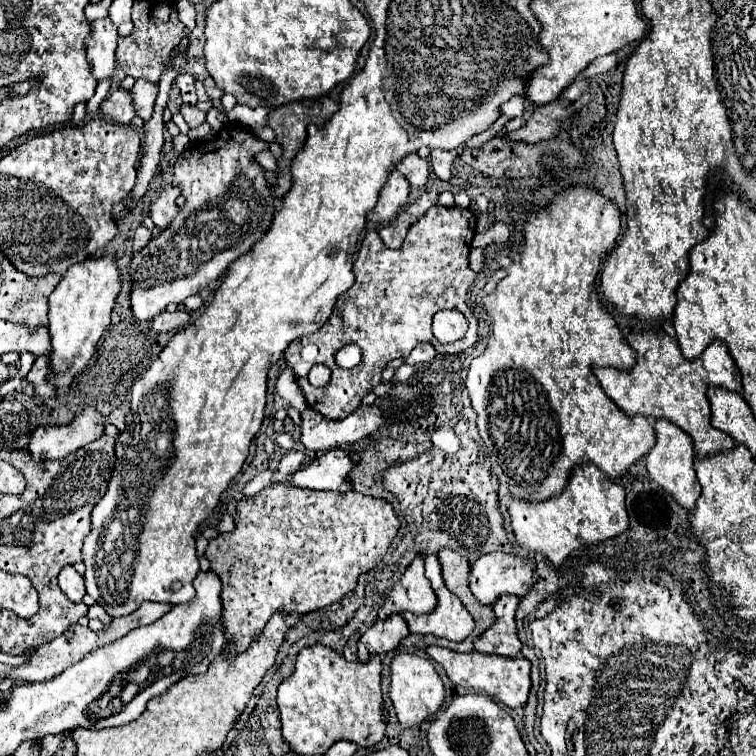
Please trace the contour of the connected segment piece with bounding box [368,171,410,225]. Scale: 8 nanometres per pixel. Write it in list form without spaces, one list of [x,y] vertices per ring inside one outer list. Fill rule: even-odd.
[[[392,171],[378,197],[376,207],[368,213],[368,219],[374,225],[386,225],[408,203],[408,193],[410,193],[408,181],[398,171]]]

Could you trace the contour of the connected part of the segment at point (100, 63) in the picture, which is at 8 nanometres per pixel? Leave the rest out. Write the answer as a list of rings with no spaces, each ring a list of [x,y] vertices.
[[[110,19],[92,21],[92,37],[88,39],[86,55],[96,81],[114,79],[116,39],[118,39],[118,31]]]

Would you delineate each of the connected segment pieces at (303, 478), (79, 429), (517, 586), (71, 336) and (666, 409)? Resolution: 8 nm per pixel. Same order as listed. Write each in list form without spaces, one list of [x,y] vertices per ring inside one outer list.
[[[334,449],[324,453],[322,457],[314,459],[308,467],[302,467],[296,471],[290,479],[290,485],[302,487],[302,489],[324,489],[324,491],[336,491],[346,481],[354,467],[352,451],[348,449]]]
[[[84,407],[68,425],[52,425],[52,427],[38,427],[30,439],[28,451],[36,459],[62,459],[68,453],[74,453],[78,447],[84,447],[92,441],[96,441],[104,433],[104,421],[102,413],[94,407]]]
[[[488,553],[482,555],[470,571],[470,589],[474,593],[474,597],[482,603],[492,607],[496,603],[496,597],[500,595],[516,595],[516,597],[524,597],[528,595],[528,591],[532,589],[532,585],[536,583],[536,561],[528,559],[528,557],[516,557],[516,555],[508,555],[508,553]]]
[[[104,253],[72,265],[62,277],[62,281],[58,283],[58,287],[54,289],[54,293],[50,295],[48,329],[52,339],[50,363],[54,373],[50,381],[56,383],[58,397],[64,395],[74,375],[80,373],[88,365],[90,357],[94,355],[96,343],[100,341],[102,333],[110,325],[110,313],[114,309],[120,289],[122,289],[122,279],[120,279],[120,269],[116,265],[116,257],[110,253]]]
[[[642,331],[636,335],[628,335],[630,347],[636,351],[638,359],[632,371],[616,371],[616,369],[596,369],[596,377],[604,389],[604,393],[626,413],[626,415],[644,415],[654,419],[668,419],[678,425],[692,437],[694,455],[708,457],[714,453],[724,453],[734,449],[732,437],[720,433],[710,425],[710,407],[708,407],[708,391],[710,385],[730,389],[734,393],[742,391],[742,375],[734,365],[734,359],[728,355],[724,343],[714,341],[700,357],[694,361],[686,361],[680,353],[680,347],[674,339],[670,339],[664,331]]]

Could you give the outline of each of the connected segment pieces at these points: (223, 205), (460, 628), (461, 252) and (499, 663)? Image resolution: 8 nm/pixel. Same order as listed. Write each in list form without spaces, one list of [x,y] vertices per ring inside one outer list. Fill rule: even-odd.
[[[228,123],[212,139],[196,141],[186,151],[182,151],[174,163],[174,187],[186,197],[186,205],[180,207],[180,213],[174,217],[170,227],[152,239],[140,253],[134,255],[130,263],[130,275],[134,279],[132,287],[132,311],[140,321],[150,321],[164,311],[170,303],[182,303],[186,297],[200,293],[212,281],[216,281],[228,265],[238,259],[242,253],[248,253],[256,241],[260,241],[272,225],[274,213],[280,207],[280,201],[272,195],[272,189],[266,181],[264,167],[258,163],[258,153],[266,151],[268,143],[258,139],[250,129],[244,129],[238,123]]]
[[[436,555],[426,557],[426,577],[430,579],[432,589],[438,597],[438,605],[428,615],[404,613],[410,633],[436,635],[436,637],[444,637],[454,643],[464,641],[474,629],[474,619],[462,605],[462,601],[446,589],[442,575],[440,575],[440,563]]]
[[[434,205],[426,211],[424,217],[420,217],[406,235],[406,241],[402,245],[402,249],[388,249],[380,235],[376,231],[368,231],[362,247],[358,251],[358,259],[354,261],[354,275],[356,281],[354,285],[340,295],[340,299],[336,301],[334,313],[332,317],[322,325],[320,331],[308,335],[308,337],[300,337],[296,339],[286,351],[286,363],[288,367],[292,367],[296,371],[296,375],[300,377],[300,385],[302,391],[306,395],[306,401],[310,403],[310,407],[318,413],[322,413],[328,419],[344,419],[346,415],[350,415],[356,407],[360,407],[360,401],[366,393],[370,393],[378,383],[380,383],[380,373],[384,371],[386,363],[392,359],[400,359],[406,357],[418,343],[430,343],[434,345],[434,349],[438,353],[460,353],[468,347],[472,347],[478,339],[478,321],[472,313],[472,309],[466,303],[468,297],[468,289],[474,283],[477,274],[469,267],[468,256],[470,253],[470,243],[474,237],[474,229],[476,229],[476,215],[470,209],[460,209],[460,207],[442,207],[442,205]],[[440,309],[458,309],[466,315],[468,319],[468,333],[466,337],[462,337],[456,343],[448,343],[442,345],[436,341],[436,337],[432,335],[432,315]],[[356,343],[362,349],[362,363],[352,367],[352,369],[340,369],[334,363],[336,353],[344,347]],[[316,363],[326,365],[332,371],[332,379],[328,385],[324,387],[312,387],[306,379],[306,373],[310,371],[310,367],[314,367]]]
[[[430,645],[426,649],[426,653],[436,663],[442,665],[442,669],[448,675],[448,679],[454,685],[458,685],[458,687],[470,689],[474,693],[486,693],[486,695],[502,701],[510,709],[524,707],[526,701],[528,701],[528,693],[530,693],[532,681],[530,681],[530,661],[524,659],[524,657],[508,659],[508,657],[500,657],[500,655],[482,655],[478,651],[472,651],[472,653],[454,653],[450,649],[436,647],[436,645]]]

